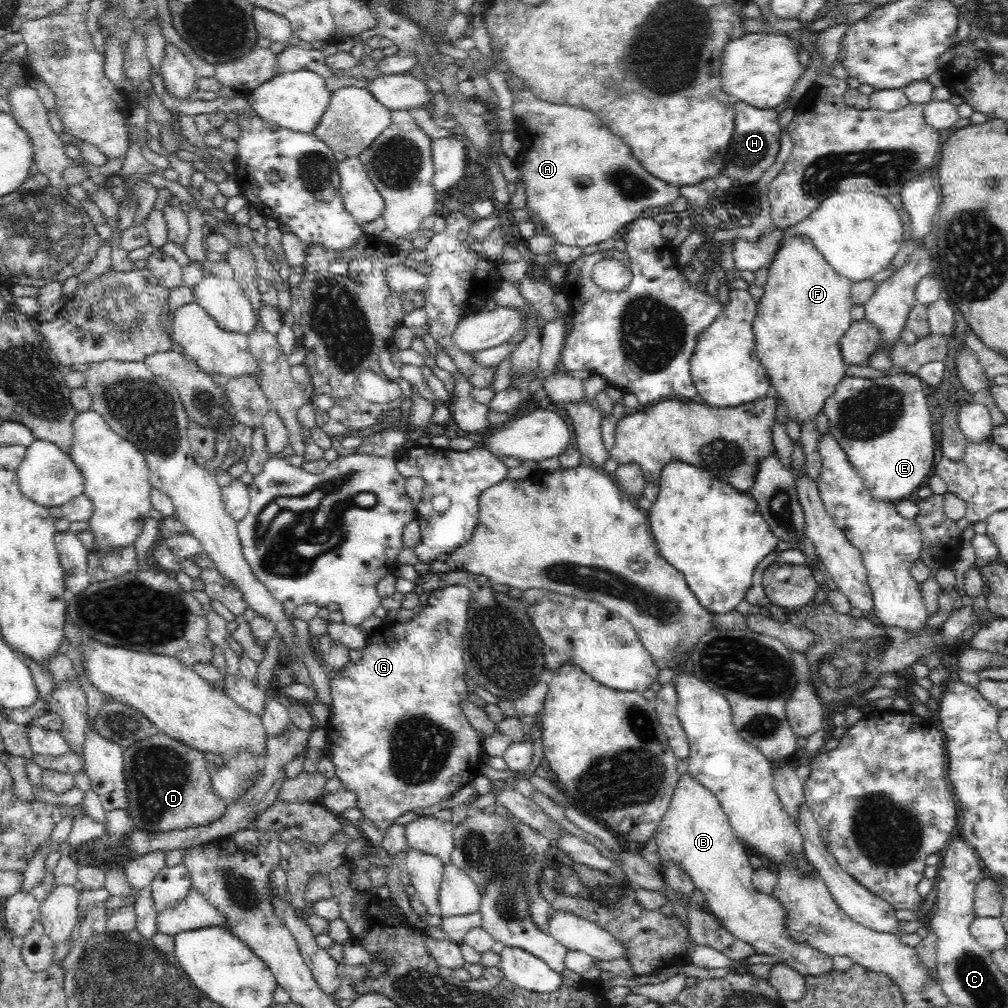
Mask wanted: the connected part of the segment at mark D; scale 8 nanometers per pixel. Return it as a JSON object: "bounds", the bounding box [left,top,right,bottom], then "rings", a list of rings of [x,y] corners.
{"bounds":[125,731,227,832],"rings":[[[159,731],[152,737],[125,747],[127,812],[134,828],[154,832],[182,830],[190,825],[207,825],[222,818],[227,802],[212,789],[208,762],[200,752]]]}

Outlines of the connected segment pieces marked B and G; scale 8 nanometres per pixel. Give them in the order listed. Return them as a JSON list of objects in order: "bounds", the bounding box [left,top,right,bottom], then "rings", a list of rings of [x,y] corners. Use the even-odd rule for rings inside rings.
[{"bounds":[654,773,834,977],"rings":[[[689,773],[679,776],[670,806],[659,825],[660,828],[657,828],[654,833],[658,840],[658,854],[662,856],[660,862],[670,861],[670,864],[678,865],[678,868],[694,881],[695,888],[700,889],[706,897],[706,904],[708,904],[706,908],[718,917],[720,924],[728,932],[738,940],[750,944],[756,954],[775,956],[780,960],[780,965],[788,966],[804,977],[826,975],[834,971],[832,957],[819,953],[812,948],[812,945],[798,944],[790,940],[790,933],[786,932],[786,909],[782,908],[782,903],[778,902],[776,897],[772,897],[772,893],[764,894],[756,891],[752,883],[755,869],[748,861],[746,846],[734,836],[727,814],[722,810],[716,795],[694,780]]]},{"bounds":[326,586,483,830],"rings":[[[451,586],[434,590],[434,592],[426,596],[427,603],[423,610],[411,620],[408,620],[408,622],[396,621],[396,624],[391,625],[381,623],[378,628],[368,634],[368,644],[362,650],[362,658],[356,663],[348,662],[329,682],[332,704],[329,722],[326,725],[328,757],[336,767],[335,776],[342,782],[342,788],[353,792],[357,796],[358,810],[362,812],[364,818],[374,822],[379,829],[385,830],[392,826],[396,818],[406,814],[409,810],[415,811],[417,808],[428,808],[428,806],[434,806],[434,804],[450,798],[480,774],[483,762],[482,739],[478,737],[478,731],[472,726],[472,723],[460,708],[460,704],[466,702],[468,694],[475,692],[474,686],[465,681],[466,669],[465,660],[463,659],[464,640],[462,638],[464,638],[464,632],[466,632],[470,597],[471,593],[466,587]]]}]

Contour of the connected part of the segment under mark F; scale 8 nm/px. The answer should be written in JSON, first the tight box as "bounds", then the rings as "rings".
{"bounds":[753,235,854,424],"rings":[[[798,235],[788,236],[781,242],[781,248],[769,264],[769,271],[753,322],[756,356],[766,368],[772,388],[776,388],[776,392],[786,400],[790,418],[804,424],[810,418],[814,420],[823,410],[824,402],[846,375],[847,366],[841,355],[840,341],[853,321],[850,317],[854,305],[850,298],[852,282],[835,272],[812,241]]]}

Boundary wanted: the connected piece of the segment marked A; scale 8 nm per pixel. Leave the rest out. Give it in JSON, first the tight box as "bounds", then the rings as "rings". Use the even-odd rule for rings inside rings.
{"bounds":[506,90,681,246],"rings":[[[529,90],[522,92],[514,97],[513,105],[510,107],[517,119],[517,128],[515,129],[516,136],[522,143],[522,148],[518,150],[516,157],[512,163],[518,168],[518,176],[513,180],[506,180],[506,186],[509,187],[510,193],[521,193],[524,190],[526,196],[526,208],[530,214],[536,216],[539,221],[540,228],[547,234],[554,237],[558,244],[566,244],[566,246],[590,246],[590,244],[598,244],[604,242],[608,238],[613,238],[618,231],[624,230],[631,222],[638,220],[642,216],[646,216],[646,208],[654,209],[656,211],[665,210],[670,206],[679,196],[681,196],[680,189],[677,186],[668,184],[662,179],[652,176],[641,164],[637,158],[634,158],[633,151],[618,137],[615,136],[608,127],[605,126],[600,119],[600,116],[594,114],[593,111],[582,109],[582,107],[554,104],[538,100],[538,97],[531,94]]]}

